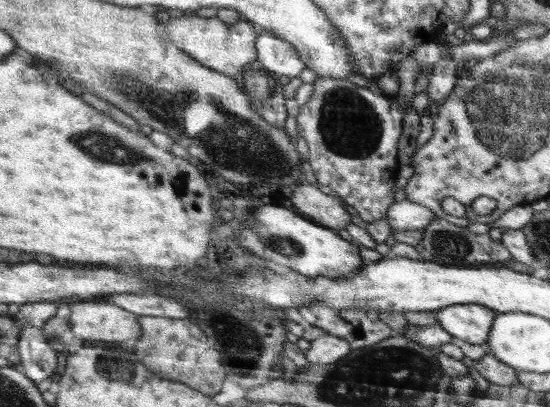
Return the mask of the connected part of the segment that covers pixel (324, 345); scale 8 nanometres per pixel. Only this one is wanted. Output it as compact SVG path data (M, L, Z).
M326 334L311 341L305 358L312 364L328 365L348 355L350 350L350 344L345 339Z

